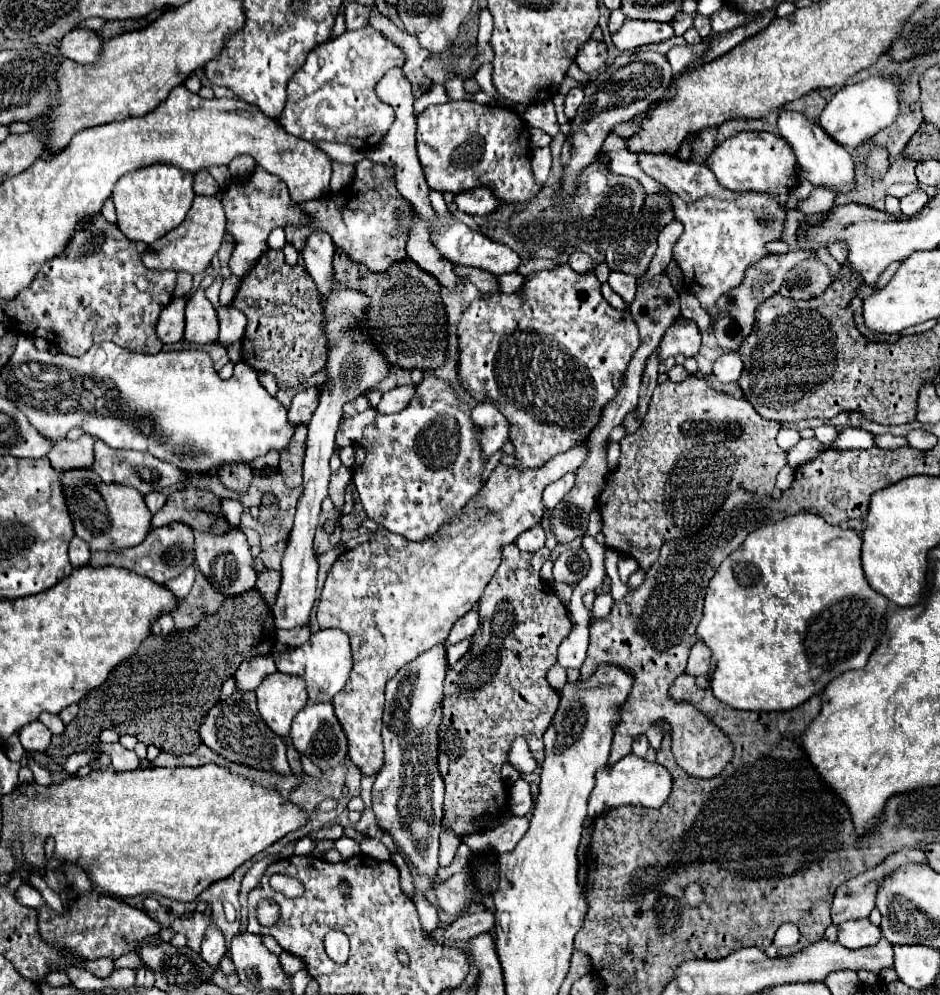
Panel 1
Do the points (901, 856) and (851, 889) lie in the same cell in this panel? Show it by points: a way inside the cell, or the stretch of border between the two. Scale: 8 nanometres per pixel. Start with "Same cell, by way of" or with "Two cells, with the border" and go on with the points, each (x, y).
Same cell, by way of (872, 876)

